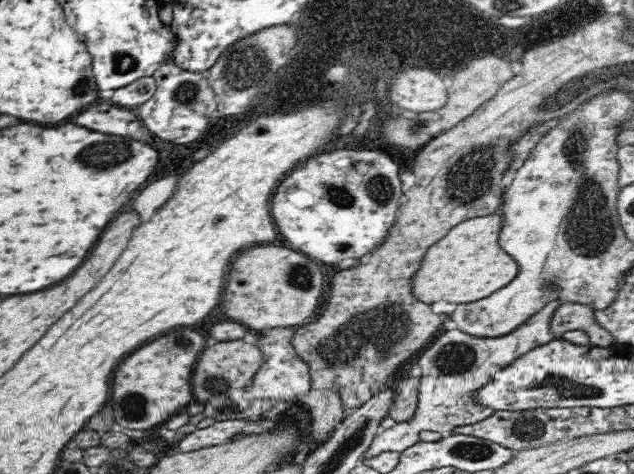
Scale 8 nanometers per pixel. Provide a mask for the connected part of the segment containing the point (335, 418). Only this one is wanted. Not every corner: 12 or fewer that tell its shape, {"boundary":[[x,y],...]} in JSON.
{"boundary":[[337,391],[298,398],[309,409],[309,436],[323,444],[344,420]]}

